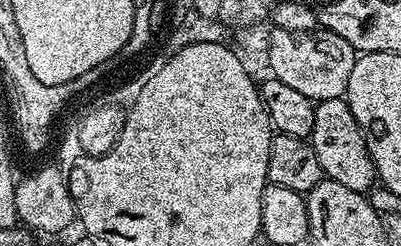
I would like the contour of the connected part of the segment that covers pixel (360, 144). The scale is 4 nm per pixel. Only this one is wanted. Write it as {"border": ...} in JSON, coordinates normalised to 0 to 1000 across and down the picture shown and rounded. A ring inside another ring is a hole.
{"border":[[[858,390],[788,415],[776,585],[796,646],[800,699],[818,732],[855,744],[855,760],[875,760],[875,776],[908,789],[918,789],[933,760],[940,687],[910,593],[900,520],[890,512],[885,467],[875,467],[875,435],[863,419]]]}

